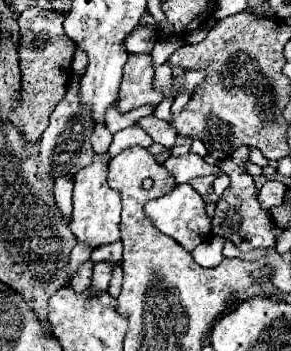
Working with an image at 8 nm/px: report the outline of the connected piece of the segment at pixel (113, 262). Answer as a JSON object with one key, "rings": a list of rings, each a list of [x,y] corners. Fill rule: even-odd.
{"rings":[[[112,242],[112,244],[106,244],[102,248],[96,248],[92,252],[90,260],[94,264],[98,264],[98,262],[110,262],[110,266],[114,270],[120,264],[120,260],[122,260],[122,244],[120,242]]]}

